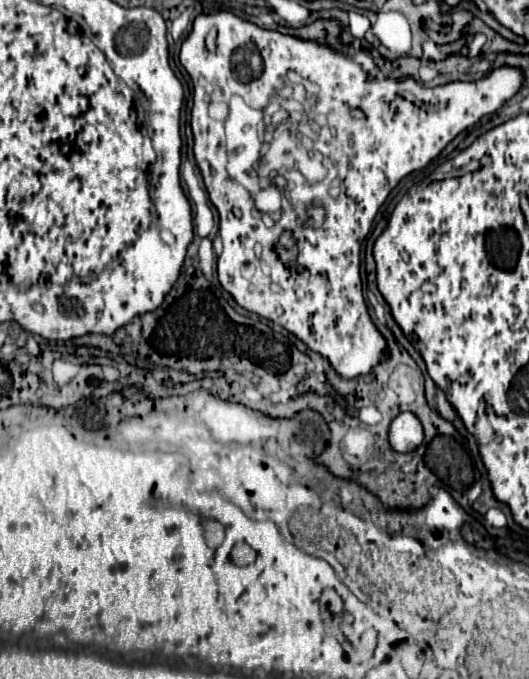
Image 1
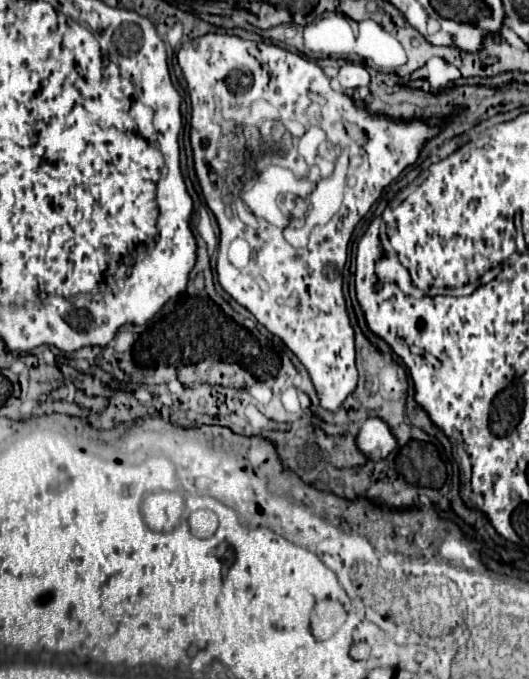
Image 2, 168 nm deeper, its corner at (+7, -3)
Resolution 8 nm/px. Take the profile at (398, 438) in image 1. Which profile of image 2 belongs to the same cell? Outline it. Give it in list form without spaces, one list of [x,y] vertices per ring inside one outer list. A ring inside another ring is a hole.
[[[367,418],[357,436],[359,450],[369,460],[383,460],[397,448],[397,438],[391,426],[381,418]]]

